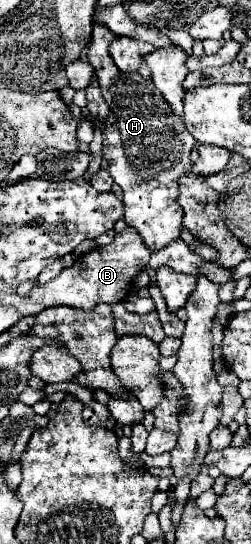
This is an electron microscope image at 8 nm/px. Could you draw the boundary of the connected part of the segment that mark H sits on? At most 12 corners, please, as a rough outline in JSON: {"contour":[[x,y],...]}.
{"contour":[[95,23],[103,157],[151,253],[179,239],[195,137]]}

